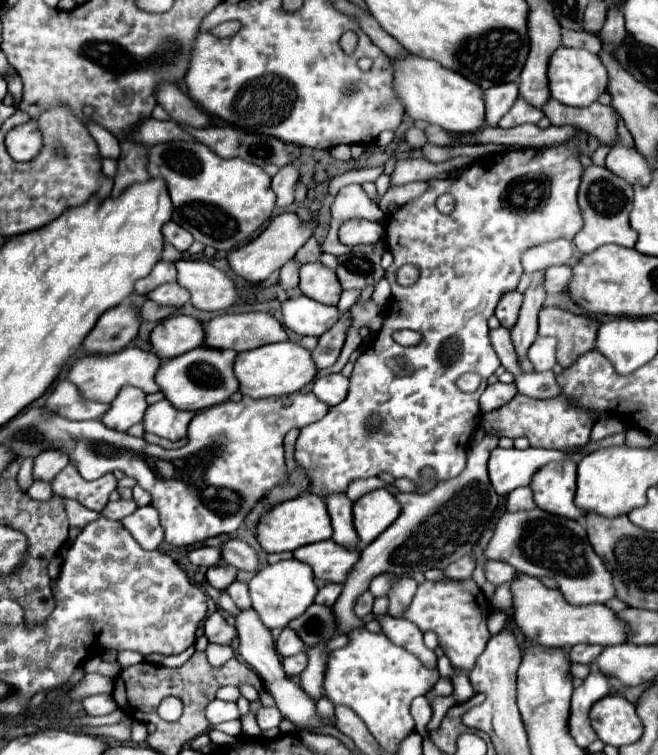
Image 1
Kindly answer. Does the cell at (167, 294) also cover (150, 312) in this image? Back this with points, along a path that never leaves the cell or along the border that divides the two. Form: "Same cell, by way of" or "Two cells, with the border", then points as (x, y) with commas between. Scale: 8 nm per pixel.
Two cells, with the border (147, 299), (151, 299), (152, 301), (154, 301), (155, 304), (161, 305), (162, 307), (171, 307), (177, 309)

